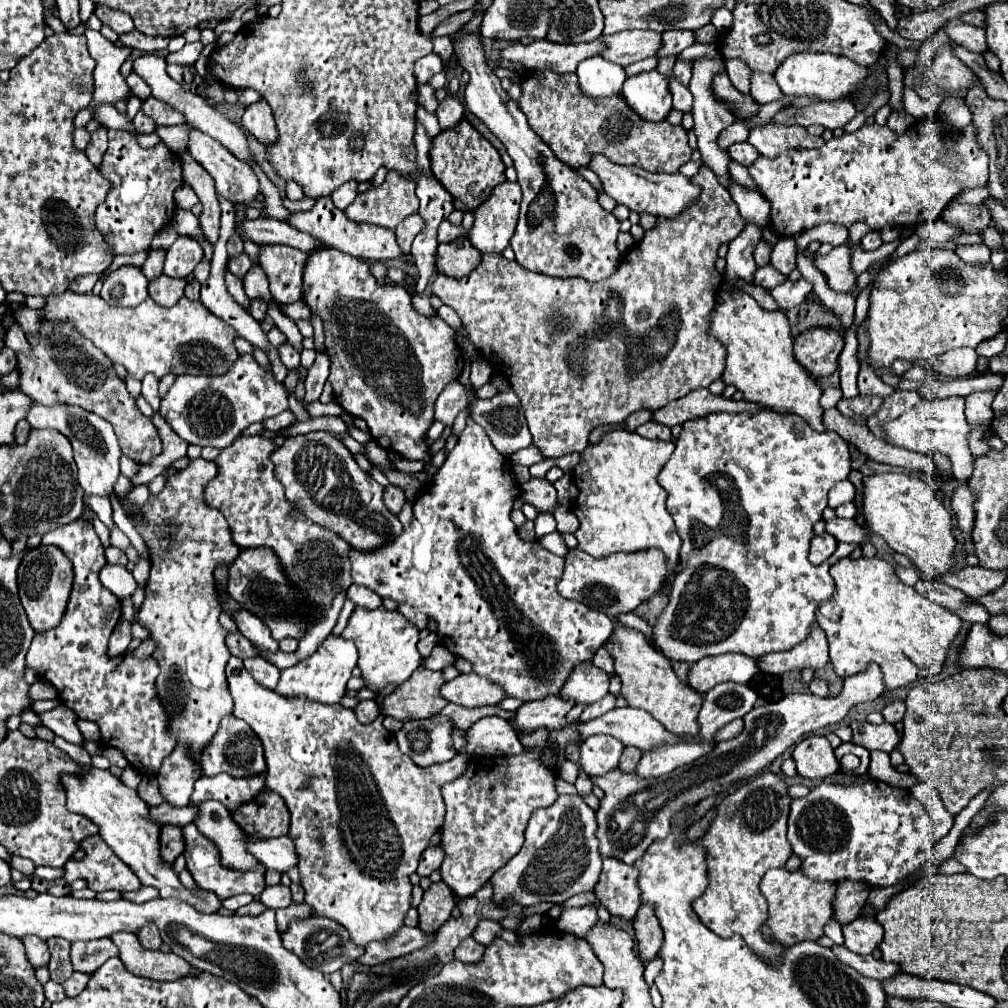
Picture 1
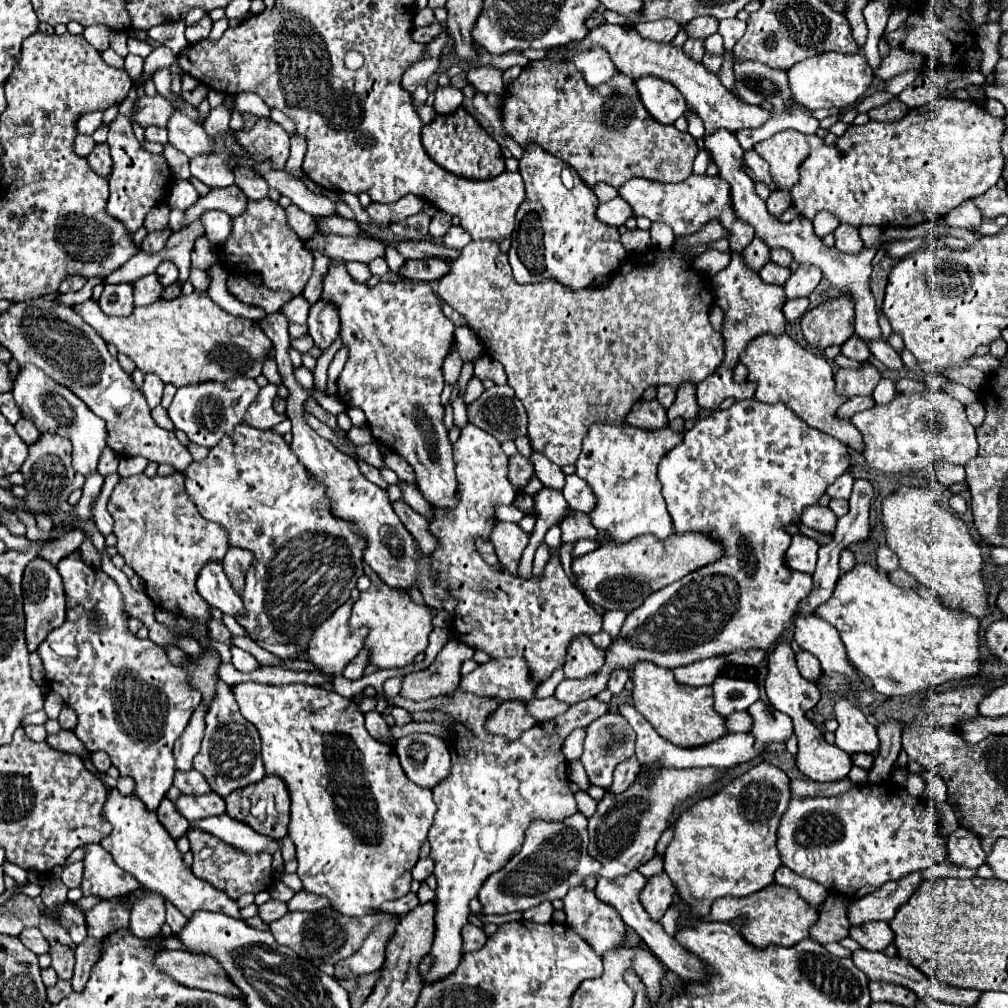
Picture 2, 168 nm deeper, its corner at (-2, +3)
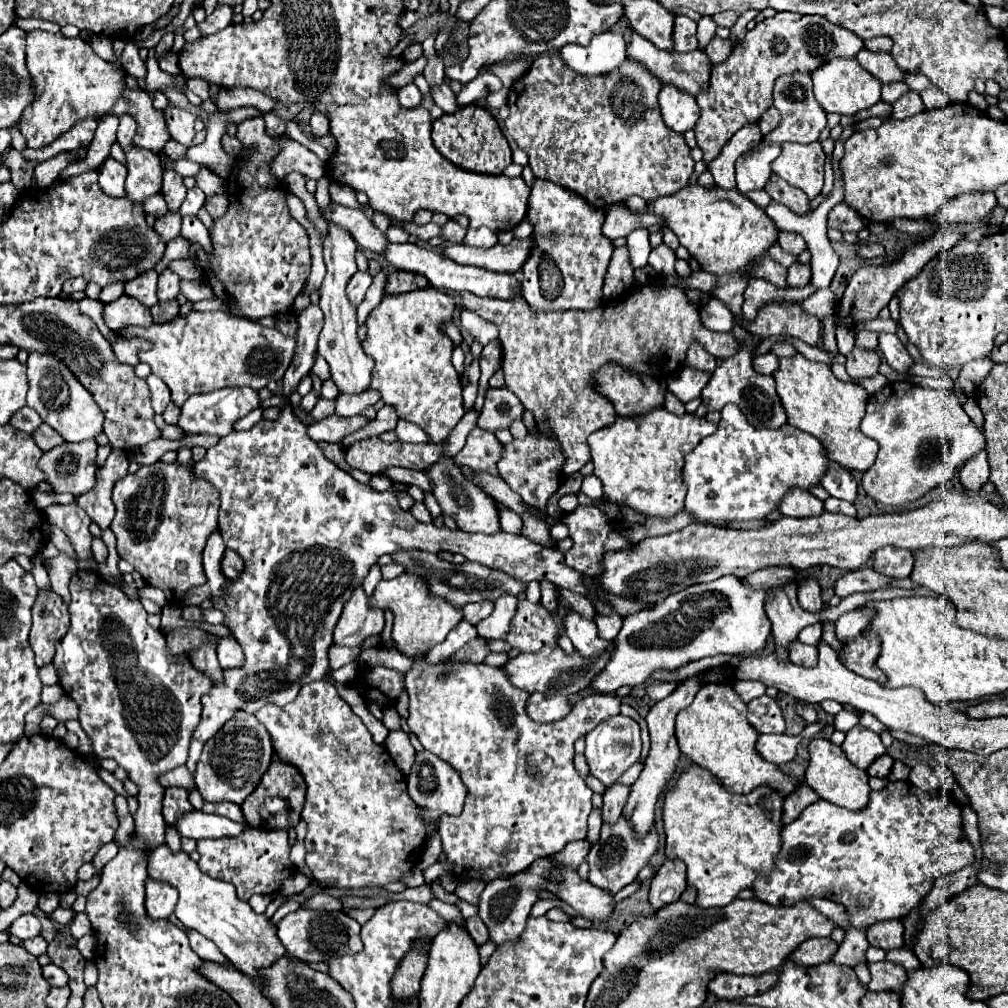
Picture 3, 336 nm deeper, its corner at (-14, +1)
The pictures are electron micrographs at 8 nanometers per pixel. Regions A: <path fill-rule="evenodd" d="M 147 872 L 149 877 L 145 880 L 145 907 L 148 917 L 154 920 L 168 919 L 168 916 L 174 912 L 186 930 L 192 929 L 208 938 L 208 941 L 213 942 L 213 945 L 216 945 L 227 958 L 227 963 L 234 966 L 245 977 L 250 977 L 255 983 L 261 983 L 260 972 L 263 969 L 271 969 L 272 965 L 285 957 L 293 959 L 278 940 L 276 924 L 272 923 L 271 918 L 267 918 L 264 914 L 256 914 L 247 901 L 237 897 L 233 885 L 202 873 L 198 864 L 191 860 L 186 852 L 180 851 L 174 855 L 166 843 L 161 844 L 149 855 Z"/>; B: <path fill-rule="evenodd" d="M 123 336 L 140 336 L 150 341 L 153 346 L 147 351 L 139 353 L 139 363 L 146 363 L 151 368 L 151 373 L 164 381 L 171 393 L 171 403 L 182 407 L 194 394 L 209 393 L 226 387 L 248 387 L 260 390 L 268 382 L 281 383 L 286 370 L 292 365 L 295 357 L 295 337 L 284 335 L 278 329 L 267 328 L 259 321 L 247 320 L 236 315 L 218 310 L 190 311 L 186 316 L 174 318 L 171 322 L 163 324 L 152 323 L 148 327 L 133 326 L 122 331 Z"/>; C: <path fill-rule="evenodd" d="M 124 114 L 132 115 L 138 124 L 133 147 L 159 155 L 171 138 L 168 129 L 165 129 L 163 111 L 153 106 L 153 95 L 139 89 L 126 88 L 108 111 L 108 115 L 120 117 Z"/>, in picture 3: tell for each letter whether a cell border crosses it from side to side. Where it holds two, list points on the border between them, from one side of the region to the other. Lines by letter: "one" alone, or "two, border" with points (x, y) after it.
A: two, border (149, 877), (167, 881), (177, 891), (178, 897), (174, 911)
B: one
C: one

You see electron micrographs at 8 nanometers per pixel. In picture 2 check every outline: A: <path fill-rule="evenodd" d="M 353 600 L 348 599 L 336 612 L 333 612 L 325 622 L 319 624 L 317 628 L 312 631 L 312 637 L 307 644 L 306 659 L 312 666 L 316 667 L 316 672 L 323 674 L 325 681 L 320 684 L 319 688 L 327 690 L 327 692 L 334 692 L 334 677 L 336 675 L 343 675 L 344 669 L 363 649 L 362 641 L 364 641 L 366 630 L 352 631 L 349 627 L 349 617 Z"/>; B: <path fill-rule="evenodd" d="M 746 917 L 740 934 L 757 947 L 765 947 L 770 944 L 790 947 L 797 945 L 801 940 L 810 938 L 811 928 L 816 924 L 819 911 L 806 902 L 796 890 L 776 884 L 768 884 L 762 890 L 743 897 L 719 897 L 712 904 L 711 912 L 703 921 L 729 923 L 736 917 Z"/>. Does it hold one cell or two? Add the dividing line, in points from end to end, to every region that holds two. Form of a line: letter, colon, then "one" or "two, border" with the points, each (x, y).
A: one
B: one

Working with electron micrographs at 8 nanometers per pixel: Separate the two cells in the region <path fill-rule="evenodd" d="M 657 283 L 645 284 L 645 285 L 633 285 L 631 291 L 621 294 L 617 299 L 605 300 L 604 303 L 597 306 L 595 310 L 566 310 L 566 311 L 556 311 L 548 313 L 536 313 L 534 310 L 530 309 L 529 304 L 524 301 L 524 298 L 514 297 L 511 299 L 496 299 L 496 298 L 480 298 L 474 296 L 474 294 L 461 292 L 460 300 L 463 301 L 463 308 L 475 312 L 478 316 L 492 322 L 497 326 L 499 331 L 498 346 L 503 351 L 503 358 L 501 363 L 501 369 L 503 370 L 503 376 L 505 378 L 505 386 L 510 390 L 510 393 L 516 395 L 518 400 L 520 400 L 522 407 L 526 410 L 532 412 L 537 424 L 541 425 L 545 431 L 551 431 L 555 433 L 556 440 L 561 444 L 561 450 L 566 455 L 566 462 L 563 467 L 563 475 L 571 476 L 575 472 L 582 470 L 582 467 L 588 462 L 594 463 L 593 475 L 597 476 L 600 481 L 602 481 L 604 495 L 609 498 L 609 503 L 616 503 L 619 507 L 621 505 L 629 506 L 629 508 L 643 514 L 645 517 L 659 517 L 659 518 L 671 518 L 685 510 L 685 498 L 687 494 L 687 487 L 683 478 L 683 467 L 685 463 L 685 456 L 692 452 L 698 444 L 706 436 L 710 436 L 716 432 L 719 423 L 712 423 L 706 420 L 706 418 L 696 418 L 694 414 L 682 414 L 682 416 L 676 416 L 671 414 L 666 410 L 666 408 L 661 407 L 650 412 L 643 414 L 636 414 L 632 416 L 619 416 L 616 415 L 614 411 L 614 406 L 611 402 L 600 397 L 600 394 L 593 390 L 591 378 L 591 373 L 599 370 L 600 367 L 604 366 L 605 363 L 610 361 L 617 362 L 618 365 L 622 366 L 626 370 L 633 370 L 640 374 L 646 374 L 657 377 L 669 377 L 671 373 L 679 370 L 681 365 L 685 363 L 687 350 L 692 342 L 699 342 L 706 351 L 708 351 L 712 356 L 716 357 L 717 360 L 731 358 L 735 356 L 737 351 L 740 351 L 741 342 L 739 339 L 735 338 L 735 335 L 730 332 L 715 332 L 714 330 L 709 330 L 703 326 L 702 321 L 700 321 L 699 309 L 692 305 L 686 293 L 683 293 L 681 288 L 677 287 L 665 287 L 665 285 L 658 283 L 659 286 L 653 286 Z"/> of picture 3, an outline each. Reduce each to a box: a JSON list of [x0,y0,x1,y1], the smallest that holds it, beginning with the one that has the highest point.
[[461,283,741,476],[587,407,719,518]]

